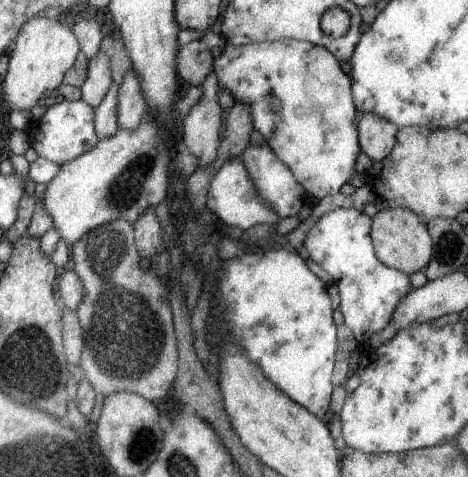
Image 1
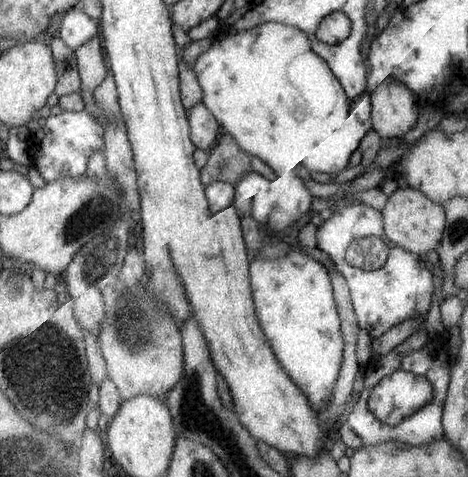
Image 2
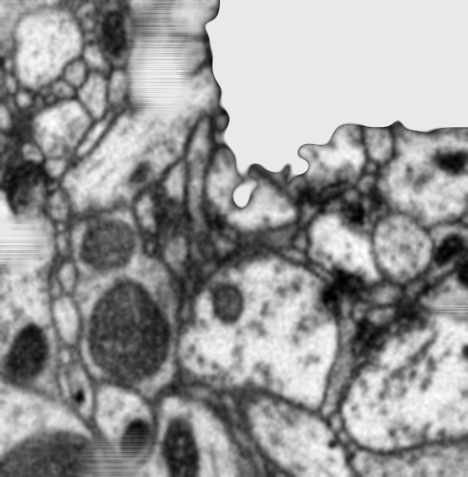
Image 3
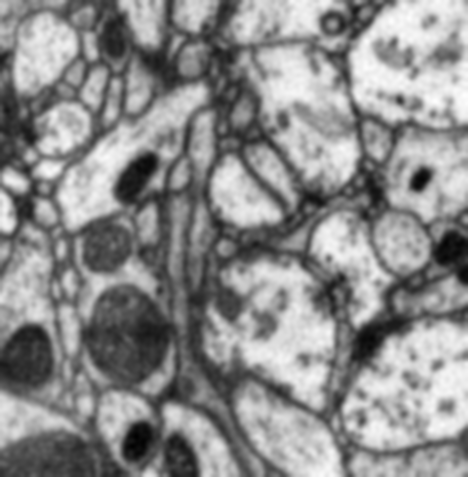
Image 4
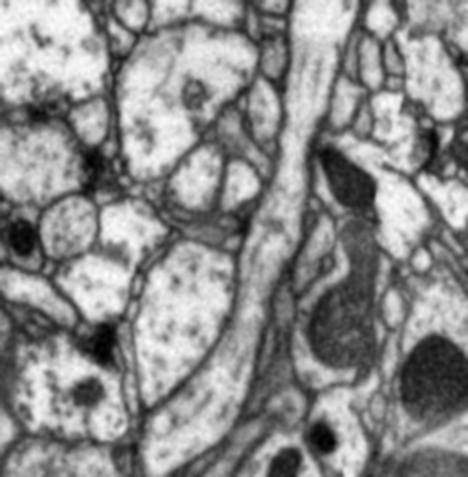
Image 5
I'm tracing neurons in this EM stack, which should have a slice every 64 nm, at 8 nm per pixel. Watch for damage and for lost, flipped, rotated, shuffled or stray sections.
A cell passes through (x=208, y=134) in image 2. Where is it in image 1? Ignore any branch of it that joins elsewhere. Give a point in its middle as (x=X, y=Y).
(x=200, y=130)

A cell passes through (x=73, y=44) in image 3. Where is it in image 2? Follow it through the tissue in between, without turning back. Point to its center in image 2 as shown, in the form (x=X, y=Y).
(x=20, y=80)

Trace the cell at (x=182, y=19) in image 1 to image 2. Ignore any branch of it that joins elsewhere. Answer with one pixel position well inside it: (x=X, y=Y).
(x=191, y=11)

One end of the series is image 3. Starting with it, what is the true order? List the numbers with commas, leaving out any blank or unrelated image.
3, 4, 1, 5, 2

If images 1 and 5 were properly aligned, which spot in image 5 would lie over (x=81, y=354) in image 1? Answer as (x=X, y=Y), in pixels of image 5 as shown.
(x=384, y=364)

